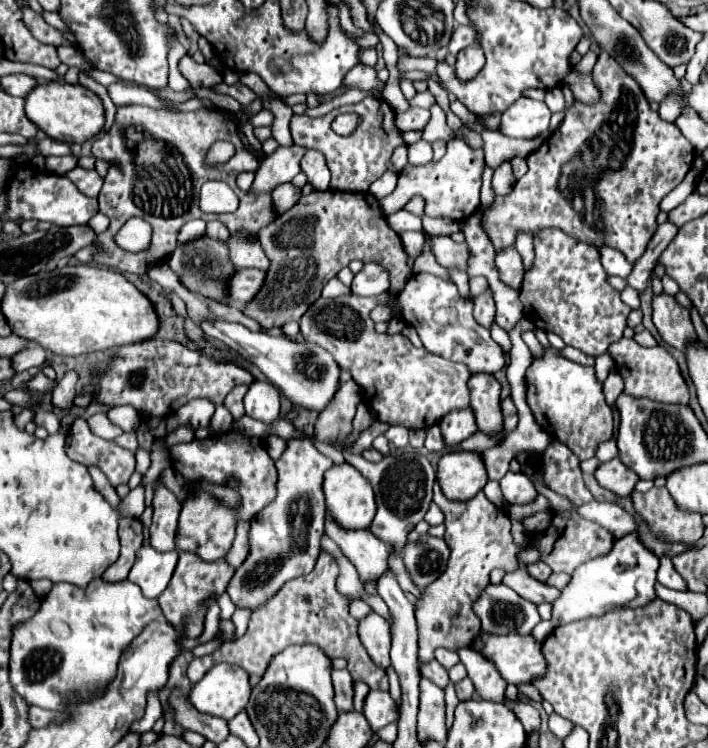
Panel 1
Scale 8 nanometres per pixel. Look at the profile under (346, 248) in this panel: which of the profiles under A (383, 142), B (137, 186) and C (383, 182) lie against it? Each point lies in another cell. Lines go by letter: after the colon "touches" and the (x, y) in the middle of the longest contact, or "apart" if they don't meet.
A: touches (348, 191)
B: touches (267, 224)
C: touches (373, 195)

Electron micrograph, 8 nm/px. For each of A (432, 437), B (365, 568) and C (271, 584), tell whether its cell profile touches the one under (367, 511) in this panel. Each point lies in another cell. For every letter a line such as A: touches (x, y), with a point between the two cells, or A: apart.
A: apart
B: touches (342, 525)
C: touches (323, 490)

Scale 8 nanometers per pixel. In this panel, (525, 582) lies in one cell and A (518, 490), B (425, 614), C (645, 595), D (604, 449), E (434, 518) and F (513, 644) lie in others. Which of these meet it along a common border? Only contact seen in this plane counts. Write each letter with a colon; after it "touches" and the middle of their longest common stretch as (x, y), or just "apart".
A: apart
B: touches (513, 570)
C: touches (556, 597)
D: apart
E: apart
F: apart

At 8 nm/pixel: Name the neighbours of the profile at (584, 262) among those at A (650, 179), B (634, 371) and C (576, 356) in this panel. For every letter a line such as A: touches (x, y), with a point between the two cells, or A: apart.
A: touches (569, 235)
B: touches (613, 341)
C: touches (580, 350)

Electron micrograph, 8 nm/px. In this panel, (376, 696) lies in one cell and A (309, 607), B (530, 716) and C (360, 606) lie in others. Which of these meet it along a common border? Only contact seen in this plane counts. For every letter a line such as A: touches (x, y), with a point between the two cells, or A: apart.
A: touches (380, 689)
B: apart
C: apart

